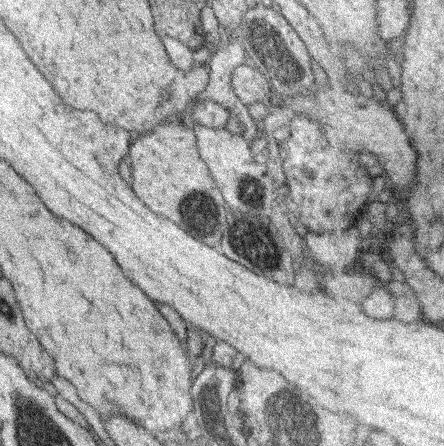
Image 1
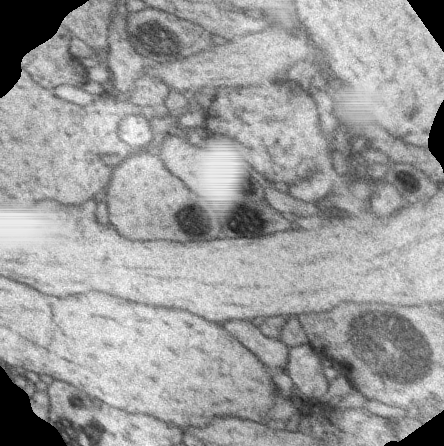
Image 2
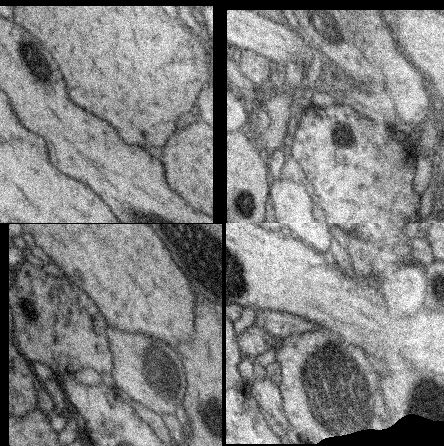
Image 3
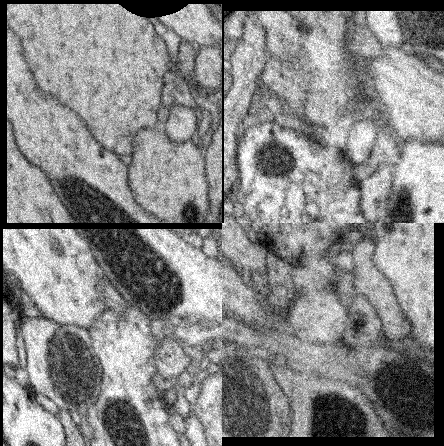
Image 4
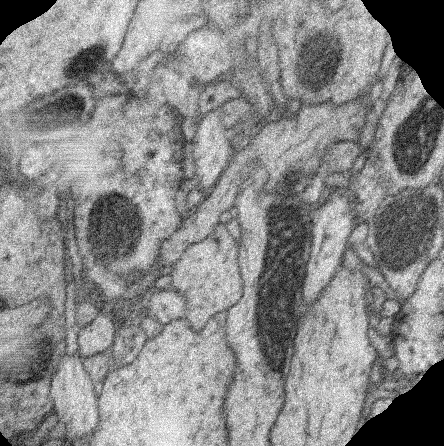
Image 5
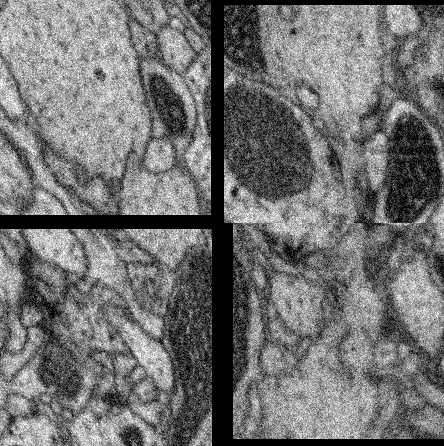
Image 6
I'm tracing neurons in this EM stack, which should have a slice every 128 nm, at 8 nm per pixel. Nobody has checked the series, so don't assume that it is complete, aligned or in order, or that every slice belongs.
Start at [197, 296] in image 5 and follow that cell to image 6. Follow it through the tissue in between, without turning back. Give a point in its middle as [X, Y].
[165, 207]

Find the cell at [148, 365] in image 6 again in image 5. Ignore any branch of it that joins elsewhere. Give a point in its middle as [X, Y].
[332, 223]

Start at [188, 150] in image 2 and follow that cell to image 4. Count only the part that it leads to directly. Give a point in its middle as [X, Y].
[231, 239]

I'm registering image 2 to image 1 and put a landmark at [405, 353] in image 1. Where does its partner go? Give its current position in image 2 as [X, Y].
[442, 218]

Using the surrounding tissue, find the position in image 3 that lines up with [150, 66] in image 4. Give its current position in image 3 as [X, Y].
[174, 64]

